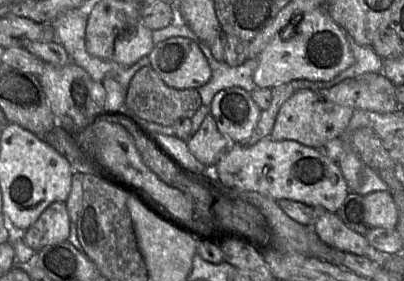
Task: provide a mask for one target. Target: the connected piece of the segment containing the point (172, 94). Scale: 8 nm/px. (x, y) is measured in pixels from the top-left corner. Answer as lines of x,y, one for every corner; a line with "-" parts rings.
146,66
141,68
131,79
124,110
132,111
138,119
155,122
163,126
172,126
179,118
189,118
202,105
197,89
175,89
167,86
155,70

